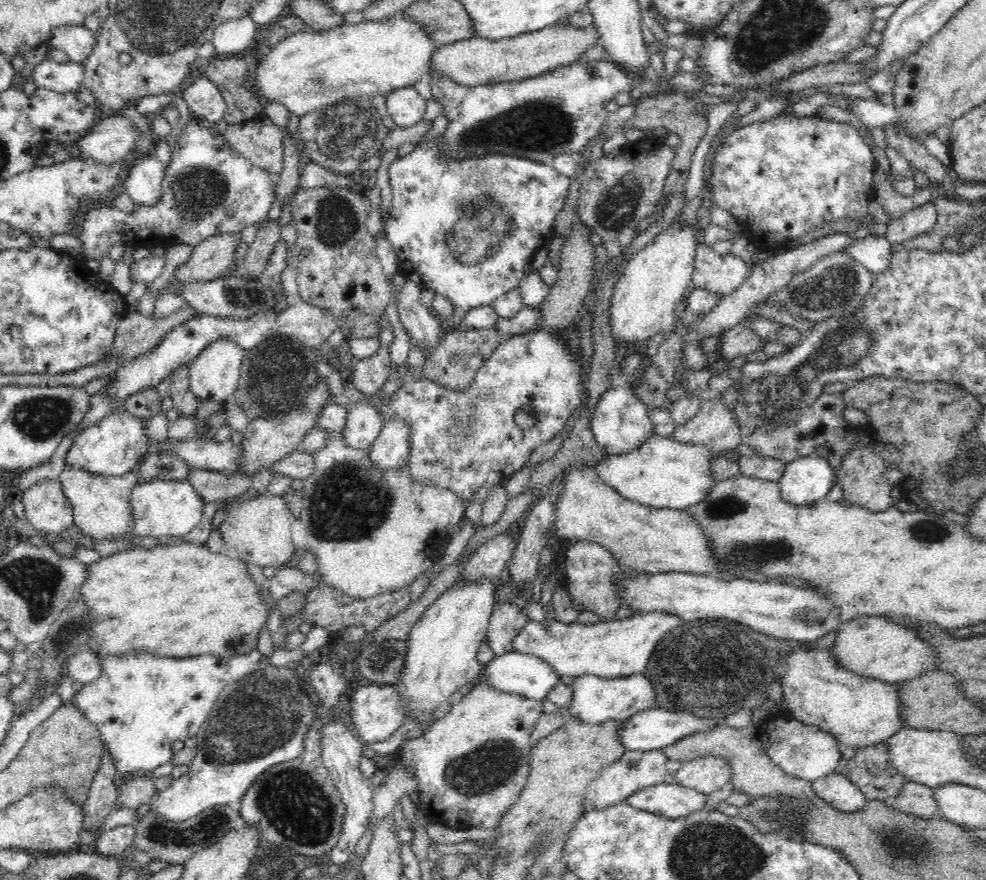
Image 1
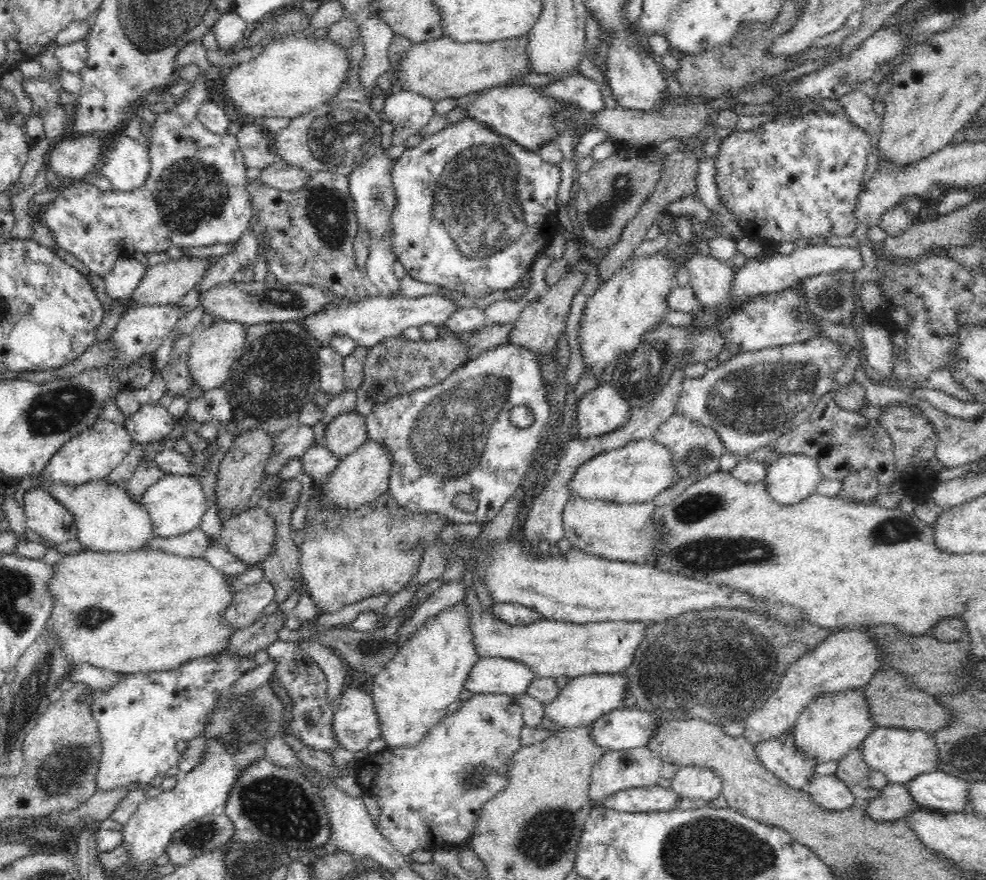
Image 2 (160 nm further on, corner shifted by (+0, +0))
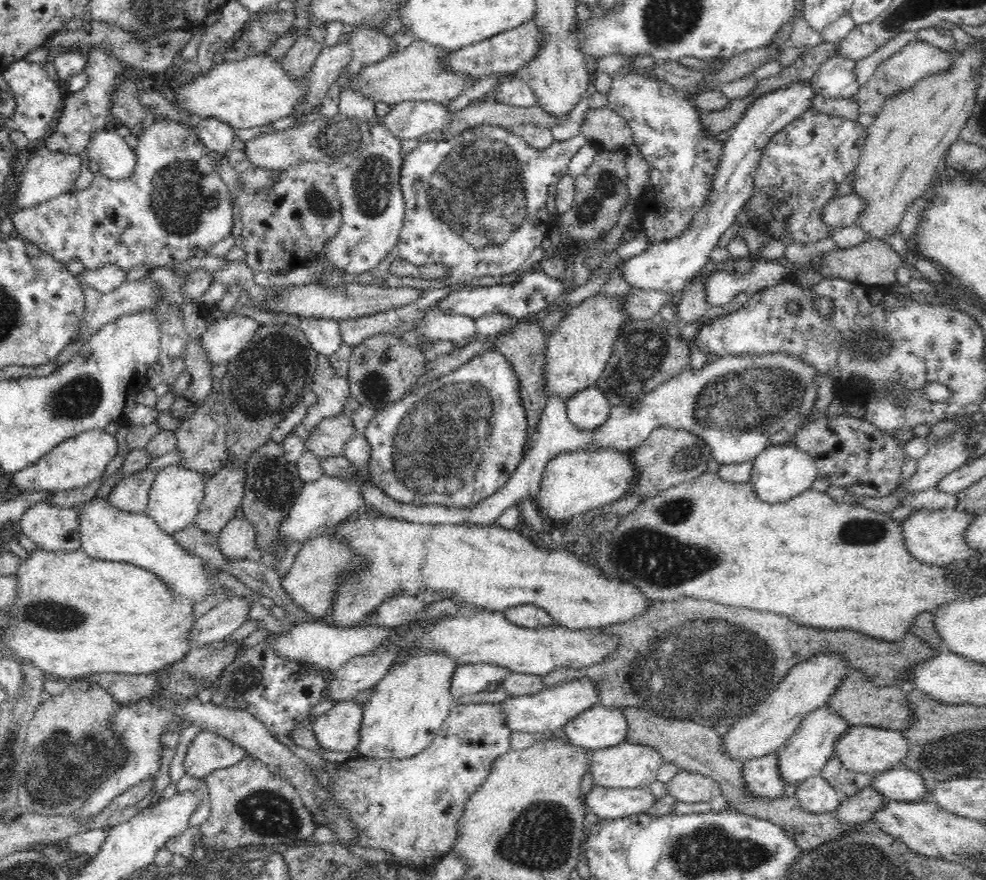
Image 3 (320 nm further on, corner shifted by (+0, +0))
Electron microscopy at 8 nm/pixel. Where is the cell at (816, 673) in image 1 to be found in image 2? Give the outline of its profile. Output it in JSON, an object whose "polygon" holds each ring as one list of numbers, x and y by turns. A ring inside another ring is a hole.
{"polygon":[[863,687,822,694,814,698,798,716,793,728,794,744,802,754,813,758,815,764,839,761,847,752,858,748,871,730,878,727,871,719,870,711]]}

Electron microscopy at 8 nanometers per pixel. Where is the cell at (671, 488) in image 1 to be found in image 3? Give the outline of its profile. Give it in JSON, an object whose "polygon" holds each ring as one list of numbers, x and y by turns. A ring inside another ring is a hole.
{"polygon":[[578,450,574,453,560,453,548,461,540,476,539,491,533,496,538,510,548,517,553,524,563,523,564,520,582,514,590,509,613,503,631,492,636,484,637,470,631,460,631,450]]}

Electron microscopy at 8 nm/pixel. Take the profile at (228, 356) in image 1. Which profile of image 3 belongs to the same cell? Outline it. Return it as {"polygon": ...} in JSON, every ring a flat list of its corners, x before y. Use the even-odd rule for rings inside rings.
{"polygon":[[234,313,226,318,210,321,206,333,201,337,210,365,235,361,250,344,260,326,254,319]]}

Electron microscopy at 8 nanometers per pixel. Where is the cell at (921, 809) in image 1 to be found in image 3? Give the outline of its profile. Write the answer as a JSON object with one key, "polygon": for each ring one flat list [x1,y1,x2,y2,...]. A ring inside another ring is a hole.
{"polygon":[[869,786,860,789,853,795,847,795,842,802,836,806,834,815,844,824,857,825,861,822,870,821,878,812,878,808,888,801,877,790]]}

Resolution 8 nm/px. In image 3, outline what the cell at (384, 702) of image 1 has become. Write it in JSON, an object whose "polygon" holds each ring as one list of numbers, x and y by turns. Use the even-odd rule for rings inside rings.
{"polygon":[[346,699,315,718,313,731,316,740,326,750,352,752,360,744,363,705]]}

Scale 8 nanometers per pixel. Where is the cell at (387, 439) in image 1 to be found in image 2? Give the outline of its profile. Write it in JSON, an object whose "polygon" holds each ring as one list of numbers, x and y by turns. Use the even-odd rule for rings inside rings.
{"polygon":[[366,441,352,454,341,457,340,461,336,463,335,469,320,480,323,500,335,508,356,510,358,506,372,502,387,492,391,468,391,456,389,456,387,448,377,442]]}

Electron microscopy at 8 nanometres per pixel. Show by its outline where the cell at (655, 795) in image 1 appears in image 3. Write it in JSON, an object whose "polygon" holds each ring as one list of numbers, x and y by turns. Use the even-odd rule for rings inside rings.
{"polygon":[[593,784,583,805,586,813,607,820,646,813,657,800,648,788,613,789]]}

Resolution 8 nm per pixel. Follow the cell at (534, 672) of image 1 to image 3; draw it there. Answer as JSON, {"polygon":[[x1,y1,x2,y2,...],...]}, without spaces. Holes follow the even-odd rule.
{"polygon":[[487,663,464,664,452,676,451,693,455,701,466,694,487,690,492,683,499,684,510,678,510,671,502,666]]}

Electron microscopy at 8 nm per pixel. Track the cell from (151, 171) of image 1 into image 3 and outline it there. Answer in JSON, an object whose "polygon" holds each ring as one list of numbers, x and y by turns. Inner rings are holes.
{"polygon":[[107,130,90,138,84,154,98,162,104,176,115,181,128,178,134,172,137,161,135,149,128,147,124,138,114,131]]}

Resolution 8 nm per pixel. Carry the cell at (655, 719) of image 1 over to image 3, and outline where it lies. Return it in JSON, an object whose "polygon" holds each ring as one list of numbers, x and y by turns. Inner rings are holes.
{"polygon":[[596,704,568,721,561,729,574,746,596,750,624,743,628,723,620,708]]}

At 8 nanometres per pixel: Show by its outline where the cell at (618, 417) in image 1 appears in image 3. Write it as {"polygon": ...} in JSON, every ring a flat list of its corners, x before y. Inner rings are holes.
{"polygon":[[597,385,573,394,564,402,567,417,580,430,594,430,606,422,611,404]]}

